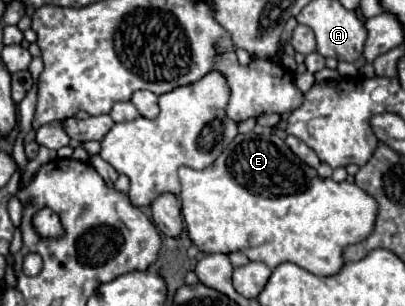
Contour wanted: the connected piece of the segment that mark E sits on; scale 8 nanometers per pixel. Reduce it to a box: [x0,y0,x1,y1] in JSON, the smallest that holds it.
[179,133,375,275]

